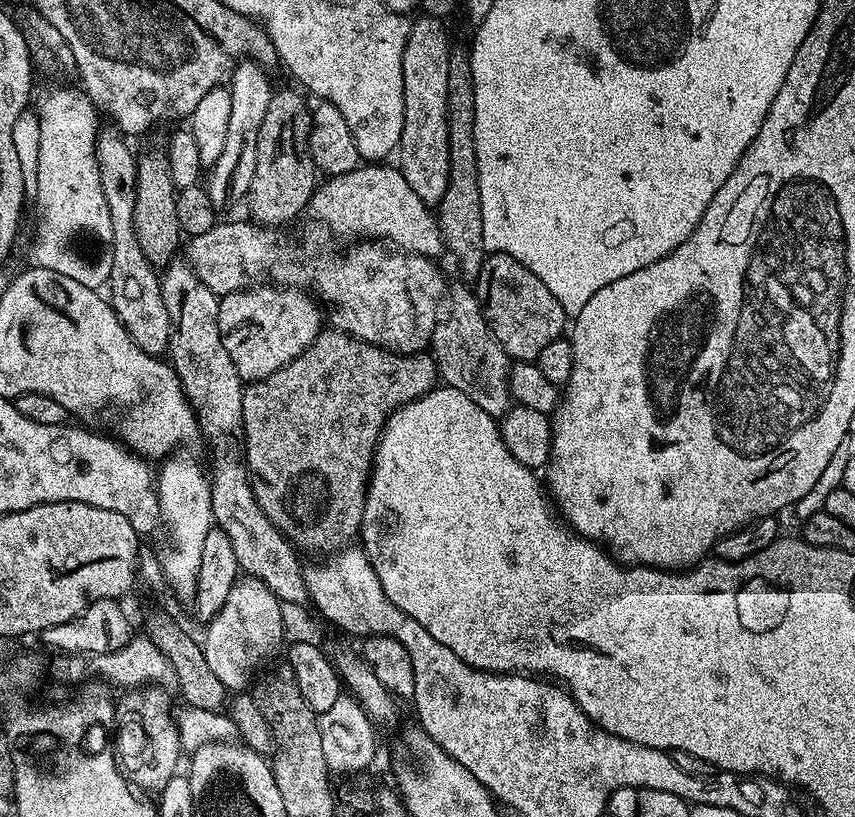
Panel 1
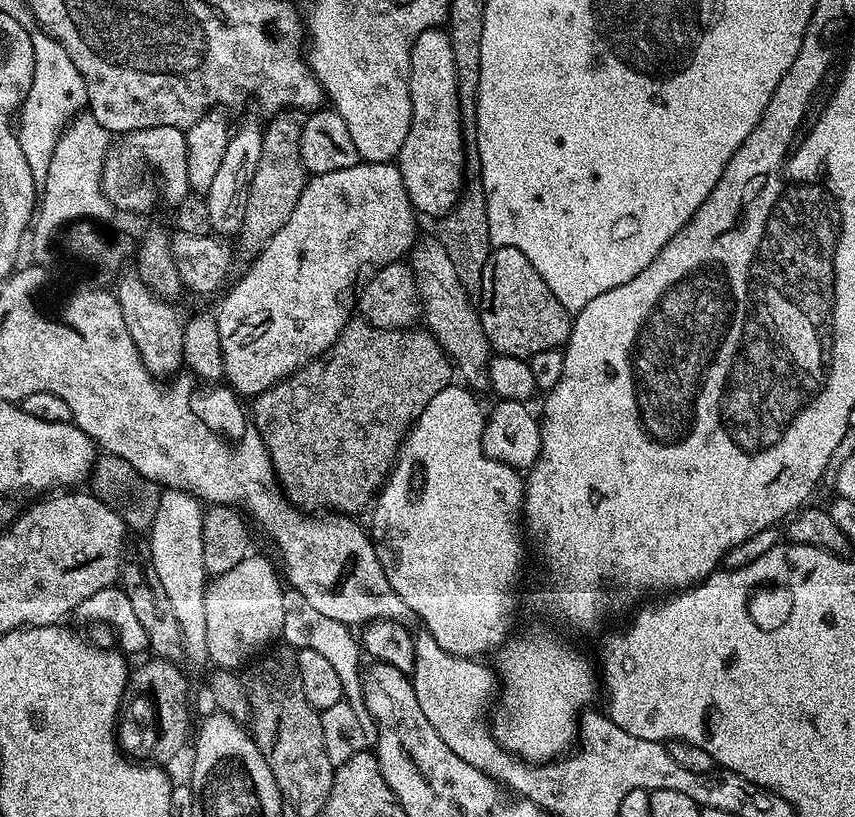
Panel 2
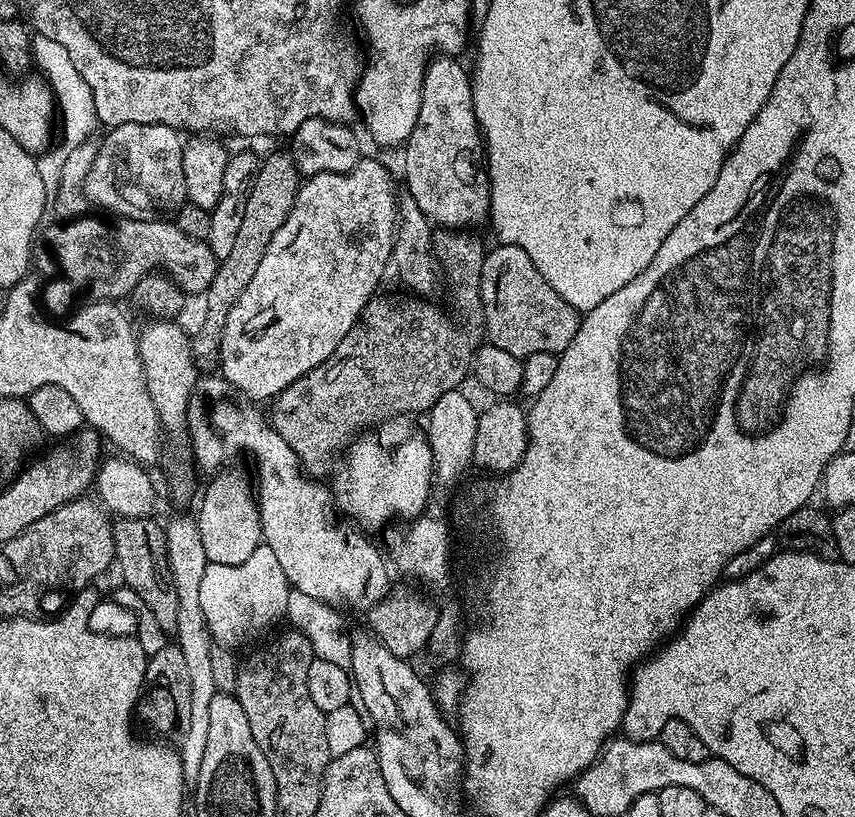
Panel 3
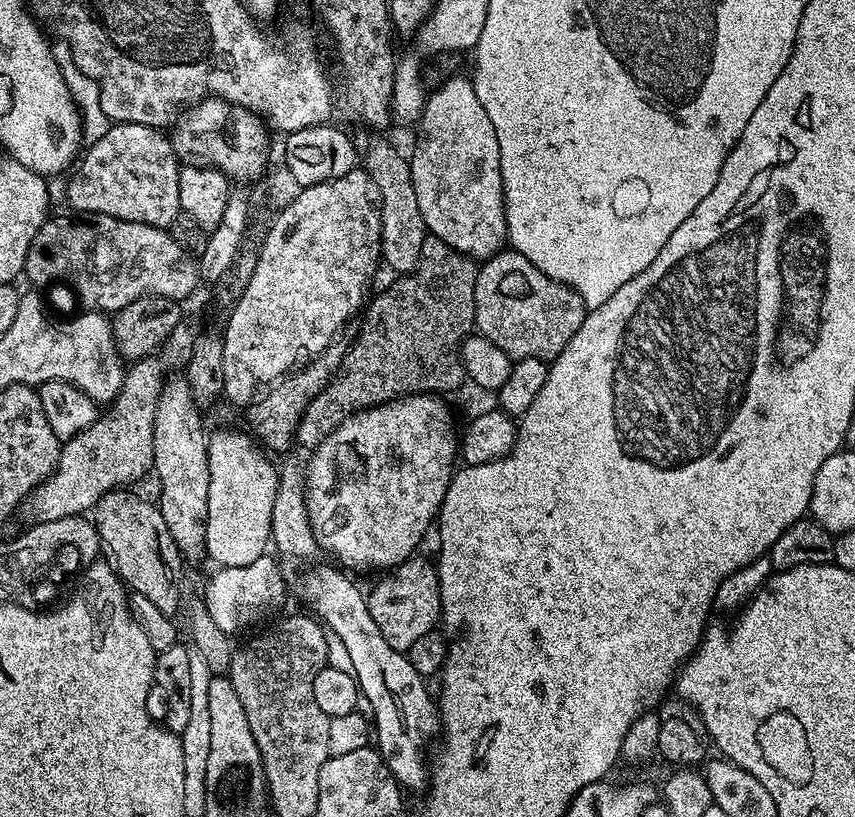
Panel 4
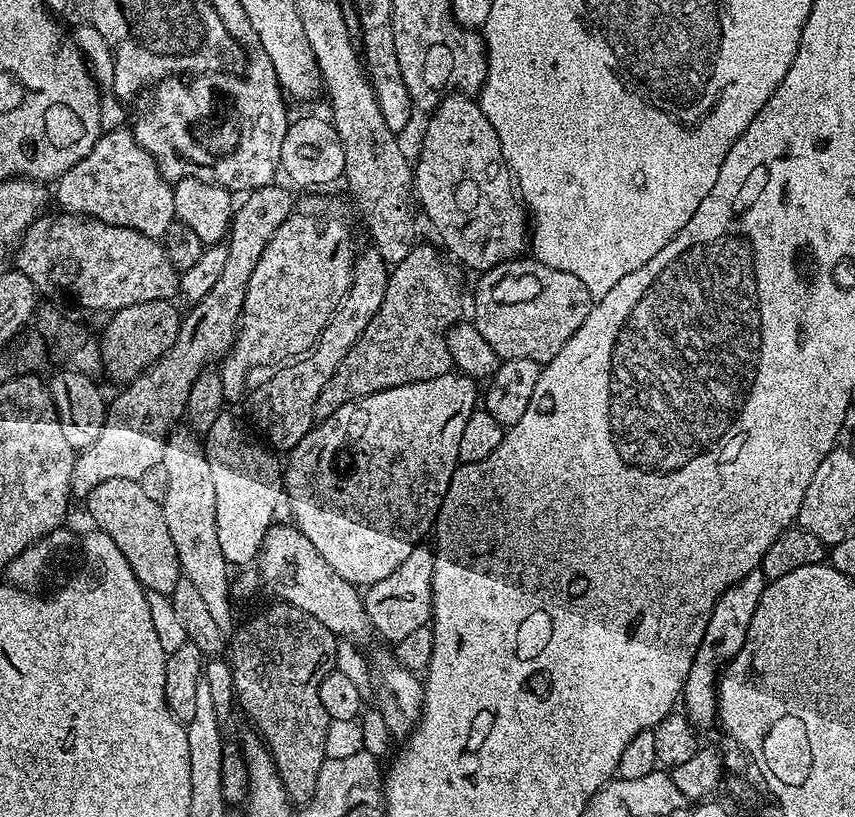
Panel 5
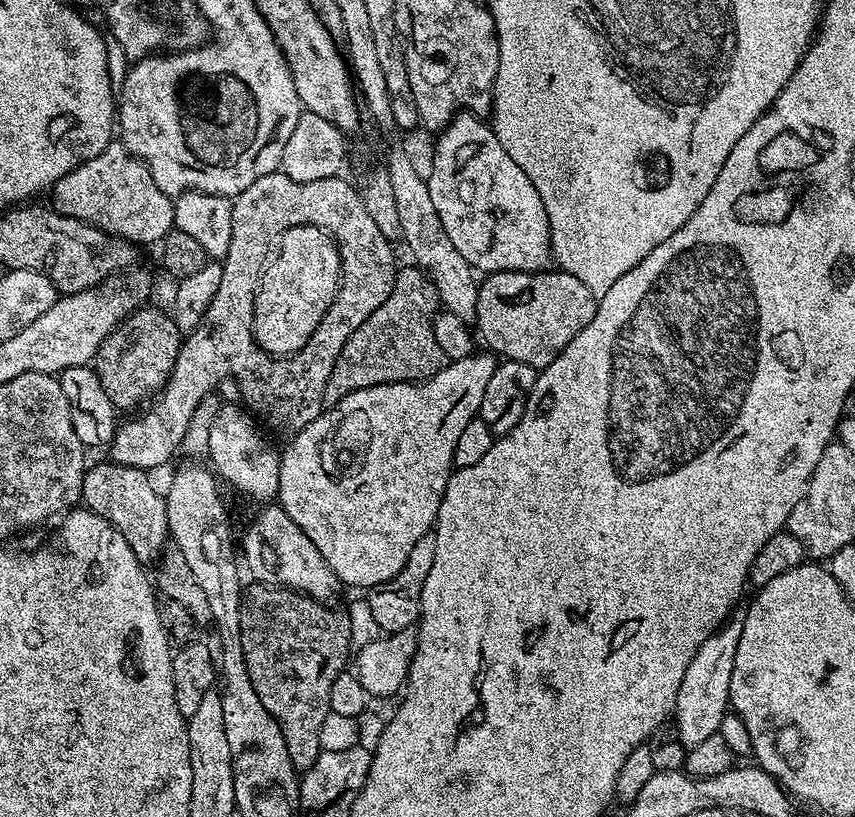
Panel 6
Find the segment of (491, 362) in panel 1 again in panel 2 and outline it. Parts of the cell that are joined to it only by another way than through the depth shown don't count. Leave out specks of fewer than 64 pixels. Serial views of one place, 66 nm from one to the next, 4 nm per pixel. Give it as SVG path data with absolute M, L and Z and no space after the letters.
M421 235L412 245L406 256L406 263L412 269L412 276L416 279L416 290L422 301L422 316L428 324L427 331L431 332L440 343L441 350L451 360L453 369L458 373L465 385L477 393L489 391L488 361L490 359L490 345L486 334L482 330L480 313L477 305L470 301L470 293L464 289L464 284L454 271L450 262L450 254L437 240L435 235Z

